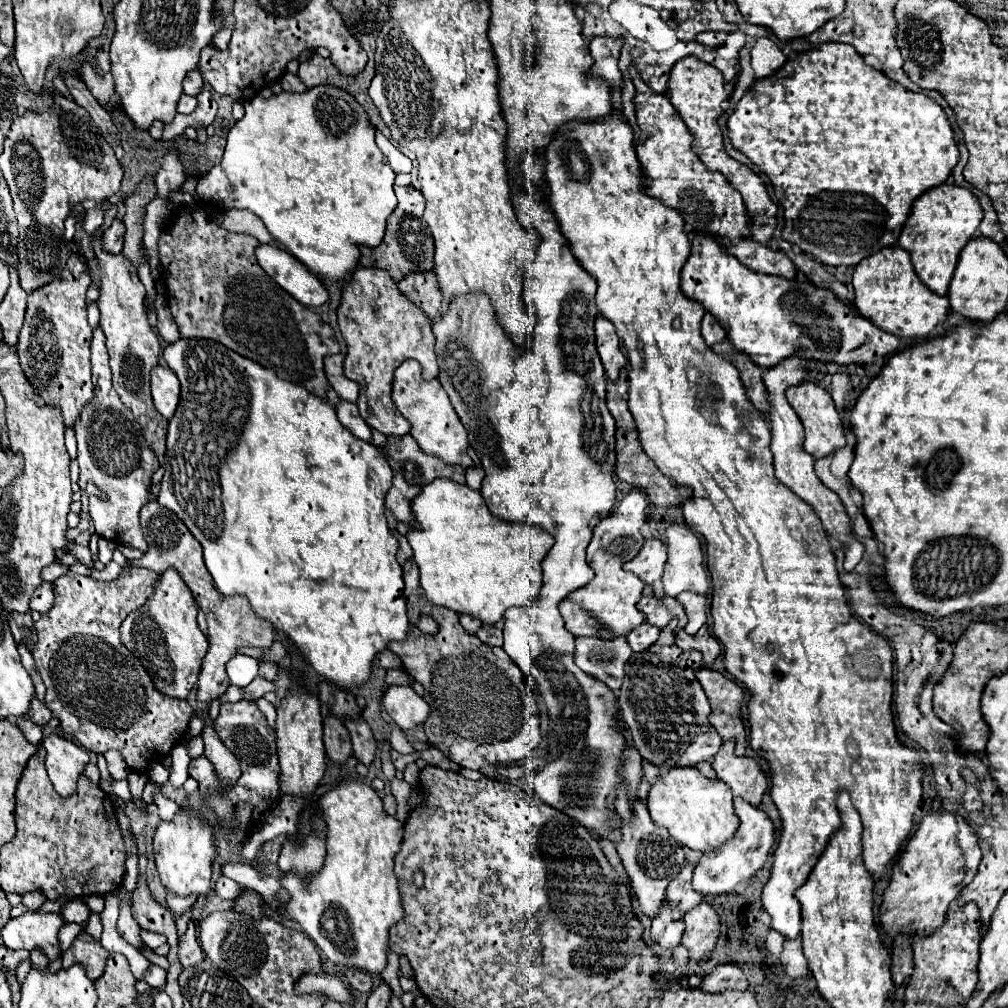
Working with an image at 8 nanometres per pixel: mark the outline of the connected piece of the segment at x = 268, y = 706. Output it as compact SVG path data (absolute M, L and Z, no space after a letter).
M263 697L256 700L256 703L260 711L264 713L270 727L275 729L276 716L277 716L276 708Z

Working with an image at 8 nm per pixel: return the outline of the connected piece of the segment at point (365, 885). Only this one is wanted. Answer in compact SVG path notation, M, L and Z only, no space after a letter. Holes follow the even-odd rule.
M344 781L318 801L328 825L328 857L308 887L302 887L302 879L296 873L272 877L256 873L252 865L244 863L224 863L220 871L240 885L258 889L266 905L280 919L298 921L328 961L338 967L354 967L370 975L382 975L388 965L390 929L406 915L394 873L394 855L400 849L402 823L390 817L382 807L380 795L360 781ZM280 889L286 889L290 895L284 907L278 901Z

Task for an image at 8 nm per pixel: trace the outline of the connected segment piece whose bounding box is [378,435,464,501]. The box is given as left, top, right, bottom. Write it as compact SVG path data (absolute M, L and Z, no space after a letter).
M402 435L402 437L388 437L384 447L378 447L378 451L384 455L384 459L390 463L392 471L394 471L394 483L392 487L398 489L402 493L402 497L406 499L414 499L424 485L428 485L430 481L444 477L456 483L464 483L464 469L456 467L456 465L448 465L438 457L430 457L426 453L422 453L422 449L418 447L418 443L412 439L412 435Z

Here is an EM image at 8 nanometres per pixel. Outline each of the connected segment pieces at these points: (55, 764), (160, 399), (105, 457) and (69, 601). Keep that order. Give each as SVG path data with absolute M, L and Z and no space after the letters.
M48 735L42 741L46 749L46 771L54 789L66 797L76 791L76 781L88 765L88 751L62 735Z
M162 365L154 367L150 387L152 387L152 397L154 397L154 407L158 409L158 413L170 419L180 401L180 381L176 373Z
M100 325L94 329L92 337L92 381L96 389L94 401L86 405L78 425L74 425L78 439L80 489L86 489L88 483L94 483L104 493L104 497L90 495L90 515L100 537L146 551L148 545L140 529L140 509L146 505L146 491L154 471L142 467L142 453L146 443L140 425L134 421L130 409L122 405L118 393L112 387L108 351Z
M140 567L124 569L114 581L96 581L70 571L54 581L56 601L52 609L34 623L38 629L38 643L32 655L48 689L46 705L52 711L52 717L60 721L60 731L74 737L86 749L116 749L134 773L144 773L144 769L154 765L156 757L166 757L182 741L194 719L194 709L188 701L162 697L154 689L146 669L142 669L136 657L120 641L120 623L128 613L146 605L154 595L156 579L160 579L158 573Z

